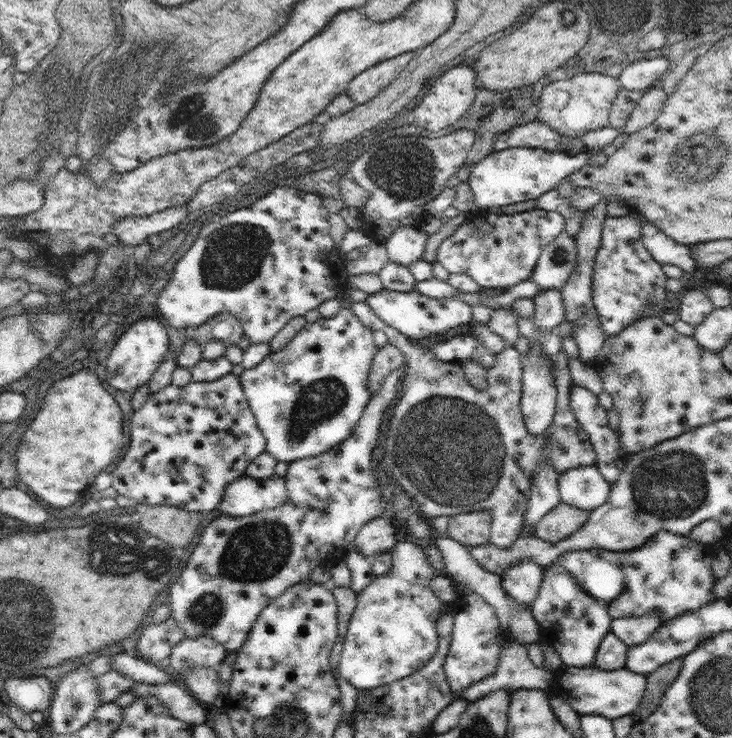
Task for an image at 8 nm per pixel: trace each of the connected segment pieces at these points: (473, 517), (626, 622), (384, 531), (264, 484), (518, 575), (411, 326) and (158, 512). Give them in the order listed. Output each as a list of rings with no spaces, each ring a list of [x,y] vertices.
[[[490,510],[458,513],[450,517],[446,534],[464,546],[480,546],[490,542],[491,523]]]
[[[658,614],[642,617],[613,618],[611,632],[614,633],[626,646],[634,646],[647,642],[650,635],[662,625]]]
[[[386,517],[370,520],[365,526],[362,526],[354,539],[354,546],[356,546],[354,549],[369,559],[374,554],[390,553],[398,542],[394,528],[390,524],[390,520],[386,520]]]
[[[284,477],[237,478],[226,486],[224,498],[220,502],[220,512],[228,516],[249,517],[249,514],[264,509],[273,509],[287,503],[287,487]]]
[[[520,559],[499,576],[505,594],[516,604],[530,607],[538,597],[544,567],[534,563],[532,559]]]
[[[382,288],[380,292],[368,294],[365,302],[384,323],[398,329],[403,335],[410,336],[410,338],[426,338],[442,334],[449,328],[460,326],[460,324],[473,324],[471,304],[458,297],[430,298],[425,294],[420,294],[415,288],[410,292]]]
[[[137,503],[136,510],[140,514],[142,528],[151,536],[168,542],[174,548],[186,546],[196,534],[196,514],[172,505],[147,505]]]

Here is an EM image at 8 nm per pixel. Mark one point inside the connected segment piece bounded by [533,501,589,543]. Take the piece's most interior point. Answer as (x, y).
(563, 520)

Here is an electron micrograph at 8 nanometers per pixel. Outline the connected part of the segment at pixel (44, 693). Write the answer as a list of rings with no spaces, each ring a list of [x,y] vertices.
[[[46,676],[10,678],[6,680],[6,692],[10,702],[18,704],[29,715],[34,711],[47,713],[53,699],[54,685]]]

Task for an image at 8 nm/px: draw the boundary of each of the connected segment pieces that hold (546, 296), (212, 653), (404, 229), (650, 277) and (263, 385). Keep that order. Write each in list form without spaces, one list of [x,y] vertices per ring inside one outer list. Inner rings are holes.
[[[548,289],[535,293],[534,323],[538,331],[555,331],[566,320],[566,306],[562,300],[562,292],[558,289]]]
[[[212,635],[185,636],[172,649],[169,666],[182,674],[186,669],[202,665],[218,668],[226,653],[226,649]]]
[[[399,226],[385,243],[388,261],[409,267],[422,259],[428,233],[421,226]]]
[[[633,209],[625,216],[604,219],[593,268],[593,303],[608,336],[621,333],[644,316],[662,316],[666,311],[666,274],[642,242],[642,221],[646,220],[644,214]]]
[[[344,303],[332,318],[321,317],[314,323],[306,323],[282,350],[271,350],[254,368],[244,369],[239,376],[240,384],[258,428],[266,436],[266,453],[277,462],[290,464],[294,460],[319,456],[346,440],[371,399],[368,373],[378,349],[373,330],[356,317],[349,303]]]

